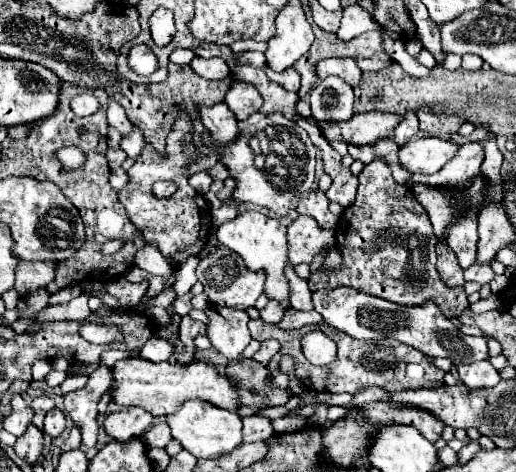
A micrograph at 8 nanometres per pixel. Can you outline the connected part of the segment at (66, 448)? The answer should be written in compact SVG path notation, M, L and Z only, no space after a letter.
M72 426L66 442L60 446L60 454L70 452L70 450L76 450L76 448L80 448L80 434L78 434L78 426Z

